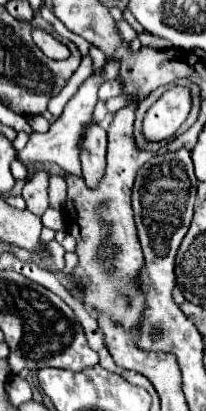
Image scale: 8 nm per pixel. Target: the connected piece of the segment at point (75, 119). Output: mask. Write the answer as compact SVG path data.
M104 68L100 70L94 70L82 84L80 88L76 90L76 94L68 100L68 104L64 106L64 112L60 114L60 118L50 126L50 130L46 134L38 134L38 132L32 132L30 134L30 140L26 144L24 150L18 152L18 160L22 162L56 162L60 164L68 174L74 174L74 176L82 176L82 170L78 170L78 140L80 140L80 134L84 132L84 128L88 124L92 124L94 116L94 106L96 106L96 100L98 100L98 88L106 82L104 78Z

